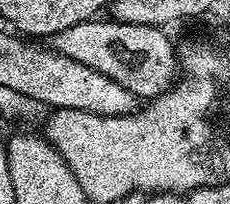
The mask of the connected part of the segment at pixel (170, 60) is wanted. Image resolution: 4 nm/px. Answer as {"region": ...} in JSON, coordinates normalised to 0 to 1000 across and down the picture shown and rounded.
{"region":[[[452,88],[304,123],[304,142],[222,176],[222,245],[270,260],[270,279],[304,279],[304,299],[357,299],[357,319],[426,338],[426,358],[513,397],[513,417],[565,436],[617,495],[665,485],[752,422],[774,368],[774,250],[757,211],[748,230],[713,132],[583,123]]]}

